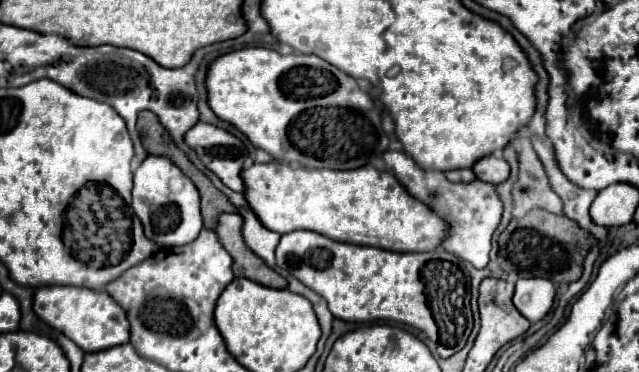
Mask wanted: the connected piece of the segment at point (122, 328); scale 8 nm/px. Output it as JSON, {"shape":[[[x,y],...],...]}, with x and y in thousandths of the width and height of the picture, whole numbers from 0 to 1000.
{"shape":[[[106,766],[59,772],[53,782],[50,831],[69,868],[100,895],[135,949],[194,927],[203,911],[203,868],[197,858],[197,841],[194,831],[188,831],[188,820],[182,820],[182,809],[175,809],[175,798],[166,782],[144,782],[135,772]]]}

